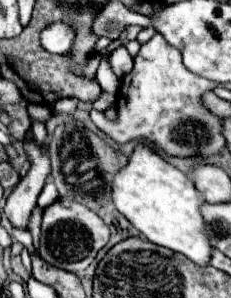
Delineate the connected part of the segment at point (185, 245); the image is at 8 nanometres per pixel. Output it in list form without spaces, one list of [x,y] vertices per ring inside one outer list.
[[[138,144],[132,152],[128,166],[122,168],[114,178],[114,204],[132,222],[136,230],[142,232],[150,242],[184,254],[198,266],[210,264],[210,254],[214,250],[210,234],[206,234],[206,222],[202,218],[200,206],[204,198],[194,190],[194,182],[168,164],[148,146]]]

